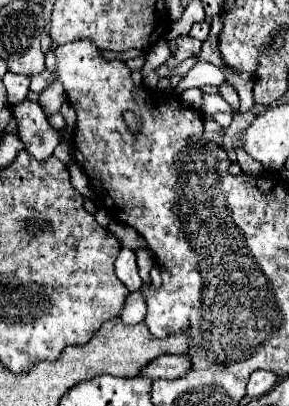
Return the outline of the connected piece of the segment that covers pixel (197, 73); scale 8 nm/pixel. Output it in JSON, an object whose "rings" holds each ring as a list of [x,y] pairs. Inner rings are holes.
{"rings":[[[197,63],[181,81],[179,89],[185,91],[189,87],[205,87],[205,85],[215,85],[221,87],[225,83],[225,69],[215,67],[211,63]]]}

